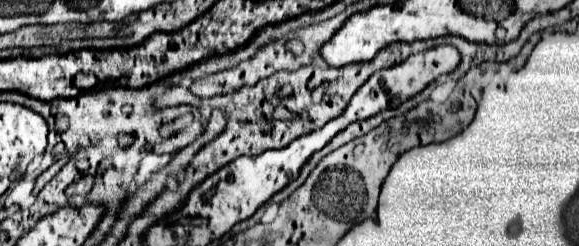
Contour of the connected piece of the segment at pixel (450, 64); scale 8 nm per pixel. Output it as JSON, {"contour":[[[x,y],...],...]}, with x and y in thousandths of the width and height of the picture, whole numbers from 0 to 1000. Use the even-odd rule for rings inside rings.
{"contour":[[[762,179],[744,203],[706,228],[699,252],[672,276],[672,439],[724,382],[744,325],[789,276],[793,211]]]}

